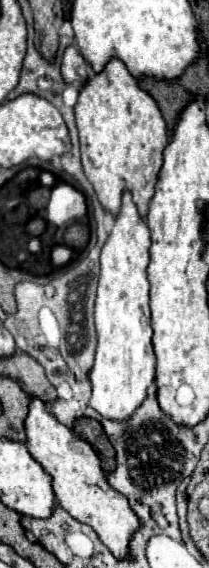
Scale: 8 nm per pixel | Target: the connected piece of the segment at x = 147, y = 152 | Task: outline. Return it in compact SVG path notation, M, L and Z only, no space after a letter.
M112 58L104 66L102 72L94 74L92 78L88 78L84 82L84 86L80 88L74 112L76 112L78 134L80 134L84 174L92 182L104 210L118 214L122 192L130 190L140 214L146 216L148 202L154 194L156 176L158 176L158 170L162 166L162 150L168 144L168 128L166 128L166 122L164 122L154 98L138 86L138 80L128 72L128 68L124 66L124 62L120 58Z

